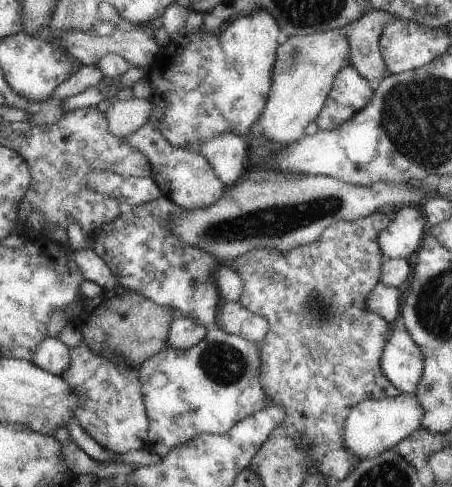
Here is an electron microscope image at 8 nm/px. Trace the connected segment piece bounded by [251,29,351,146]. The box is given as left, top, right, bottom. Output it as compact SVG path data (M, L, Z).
M339 29L296 35L280 44L277 50L270 92L256 124L254 135L262 135L269 142L289 145L305 136L304 130L318 116L331 93L340 70L351 66L348 37Z

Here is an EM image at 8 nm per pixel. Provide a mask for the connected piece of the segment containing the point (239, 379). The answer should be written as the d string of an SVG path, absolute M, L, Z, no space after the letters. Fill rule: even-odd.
M210 326L206 336L186 350L166 347L140 366L139 385L149 418L148 446L164 456L171 448L191 441L198 434L226 434L235 424L268 404L259 381L260 353L257 343ZM154 372L162 372L168 382L162 387L150 383Z

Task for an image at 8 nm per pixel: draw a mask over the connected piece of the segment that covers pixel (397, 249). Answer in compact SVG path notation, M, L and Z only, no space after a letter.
M402 204L391 216L391 223L379 234L378 244L388 259L408 259L421 247L425 216L421 205Z

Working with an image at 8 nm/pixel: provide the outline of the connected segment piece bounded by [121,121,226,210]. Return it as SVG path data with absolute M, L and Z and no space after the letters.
M150 121L134 134L121 138L134 150L139 150L150 161L152 180L160 187L161 194L175 202L180 209L206 209L224 194L224 183L216 176L206 157L192 146L175 147L162 136Z

